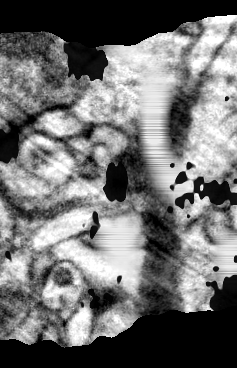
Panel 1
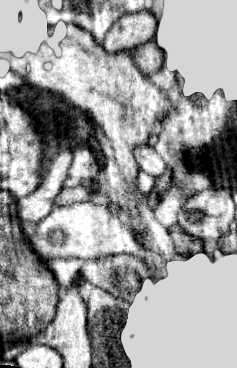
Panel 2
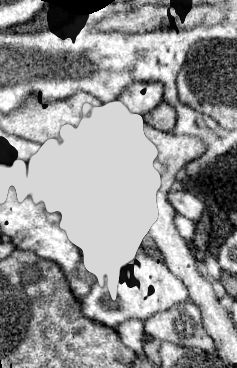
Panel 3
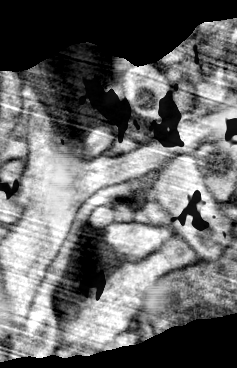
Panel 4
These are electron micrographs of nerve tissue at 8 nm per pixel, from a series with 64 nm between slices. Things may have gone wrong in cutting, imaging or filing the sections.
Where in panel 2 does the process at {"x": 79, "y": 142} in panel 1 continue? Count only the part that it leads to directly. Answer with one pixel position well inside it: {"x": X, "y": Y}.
{"x": 69, "y": 195}

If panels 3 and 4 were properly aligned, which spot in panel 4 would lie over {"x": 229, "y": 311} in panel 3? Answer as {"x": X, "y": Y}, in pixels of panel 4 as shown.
{"x": 204, "y": 113}

